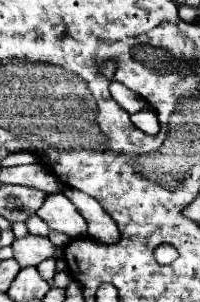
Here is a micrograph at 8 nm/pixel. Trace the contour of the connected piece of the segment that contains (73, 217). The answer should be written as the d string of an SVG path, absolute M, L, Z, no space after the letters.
M63 194L47 196L47 202L39 208L37 216L55 232L67 234L71 238L81 238L87 234L87 222L79 210Z

